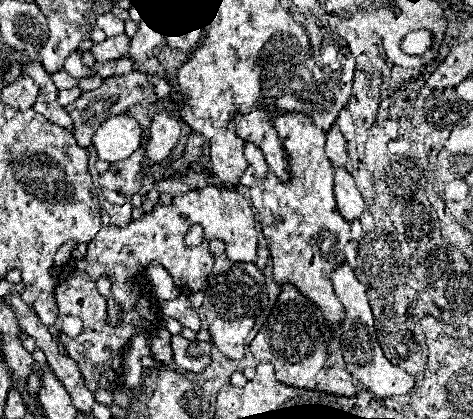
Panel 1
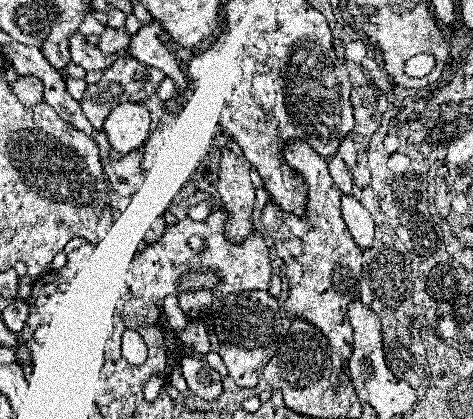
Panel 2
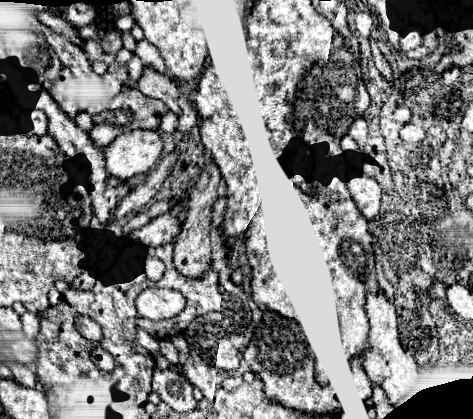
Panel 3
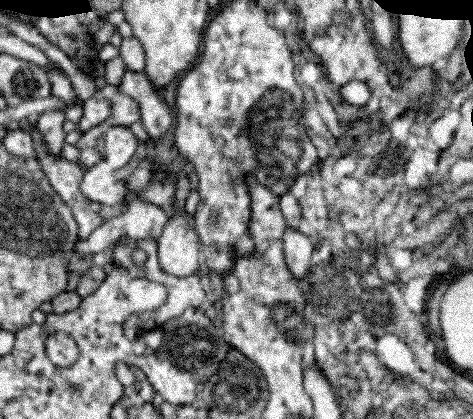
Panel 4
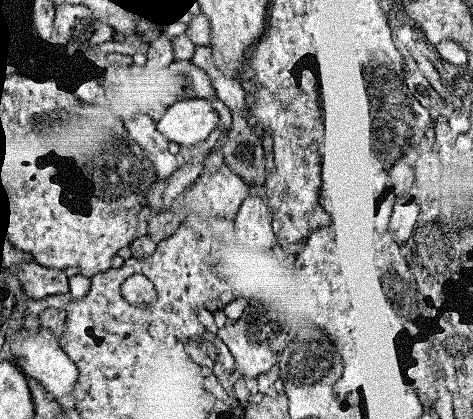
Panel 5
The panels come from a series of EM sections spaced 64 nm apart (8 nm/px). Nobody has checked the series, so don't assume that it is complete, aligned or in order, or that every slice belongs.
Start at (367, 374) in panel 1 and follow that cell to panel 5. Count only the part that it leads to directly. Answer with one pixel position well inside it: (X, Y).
(443, 410)

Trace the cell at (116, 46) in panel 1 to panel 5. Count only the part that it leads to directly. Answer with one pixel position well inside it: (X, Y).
(161, 57)

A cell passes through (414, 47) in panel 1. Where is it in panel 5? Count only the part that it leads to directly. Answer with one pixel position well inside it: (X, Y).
(449, 50)

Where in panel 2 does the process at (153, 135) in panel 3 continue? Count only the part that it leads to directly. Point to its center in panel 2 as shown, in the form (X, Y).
(129, 126)

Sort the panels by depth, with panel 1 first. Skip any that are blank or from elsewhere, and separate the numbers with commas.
1, 2, 3, 4, 5

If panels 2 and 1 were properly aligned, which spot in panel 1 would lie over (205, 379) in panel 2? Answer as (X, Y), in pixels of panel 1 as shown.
(191, 352)

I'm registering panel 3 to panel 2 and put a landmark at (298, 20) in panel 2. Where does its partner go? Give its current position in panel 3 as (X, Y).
(309, 29)

